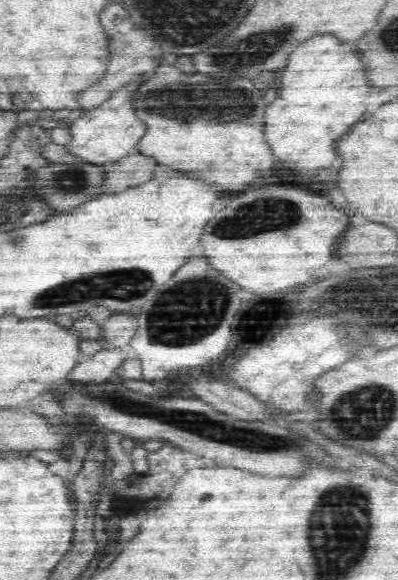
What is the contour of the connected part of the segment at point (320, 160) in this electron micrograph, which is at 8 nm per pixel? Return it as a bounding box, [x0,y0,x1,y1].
[264,36,370,178]

